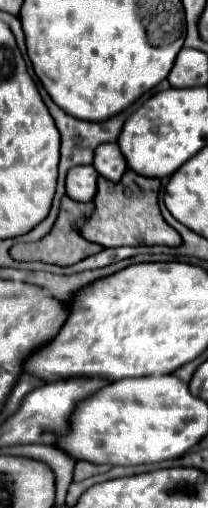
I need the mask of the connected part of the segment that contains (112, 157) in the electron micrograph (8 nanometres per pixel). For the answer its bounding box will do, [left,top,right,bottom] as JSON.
[92,143,126,181]

